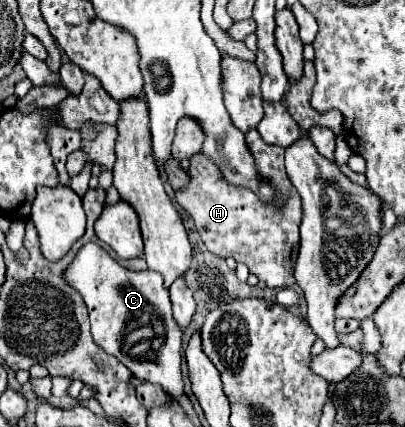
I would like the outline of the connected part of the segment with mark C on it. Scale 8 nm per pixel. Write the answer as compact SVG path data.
M86 244L66 270L66 282L82 294L90 314L92 338L100 348L116 356L134 378L160 384L172 396L186 394L180 378L182 332L174 324L168 290L158 272L132 272L120 266L102 246Z

